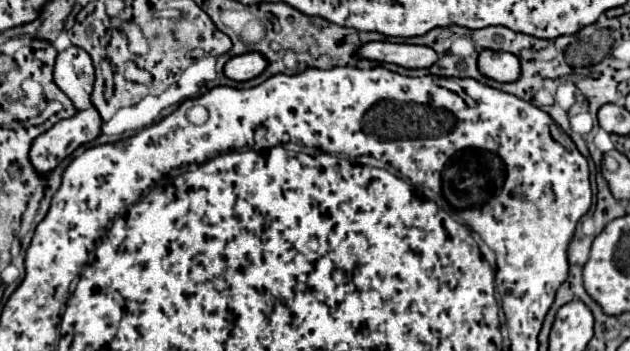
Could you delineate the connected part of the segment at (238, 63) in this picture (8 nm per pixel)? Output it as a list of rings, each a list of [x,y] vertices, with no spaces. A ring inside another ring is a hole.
[[[251,51],[251,53],[243,53],[243,55],[231,57],[225,63],[223,73],[225,73],[225,77],[229,77],[233,81],[249,81],[249,79],[257,77],[265,67],[267,67],[265,57]]]

